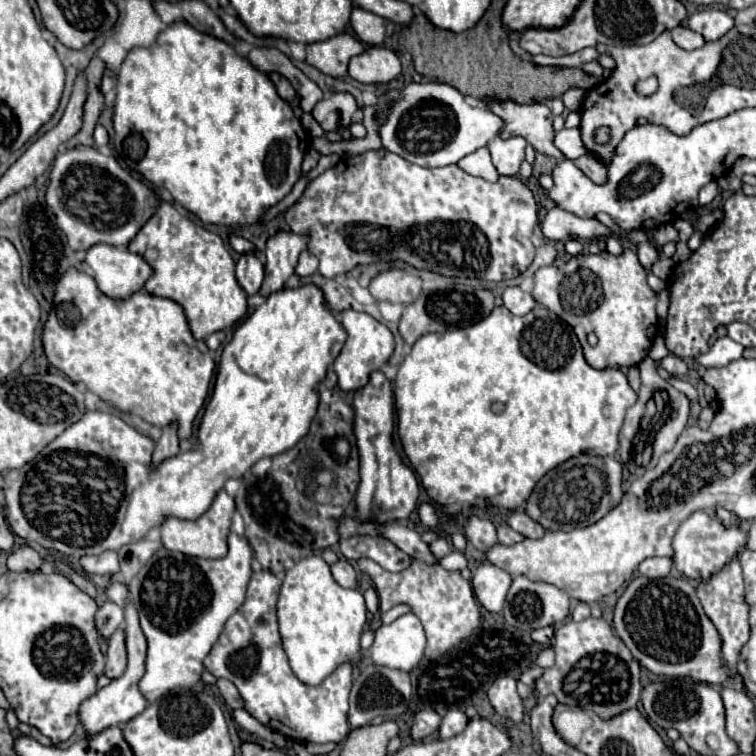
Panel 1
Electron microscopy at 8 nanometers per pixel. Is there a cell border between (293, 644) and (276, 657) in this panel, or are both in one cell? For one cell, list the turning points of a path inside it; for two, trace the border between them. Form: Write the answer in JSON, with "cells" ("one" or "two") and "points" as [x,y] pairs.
{"cells":"two","points":[[282,577],[283,582],[276,604],[277,621],[291,671],[294,671],[298,680],[310,686],[319,686],[342,664],[351,663],[355,667]]}

